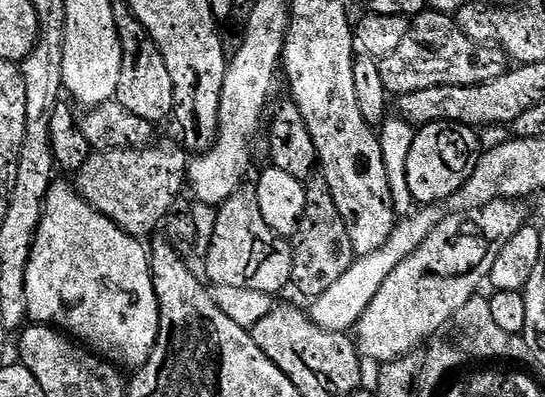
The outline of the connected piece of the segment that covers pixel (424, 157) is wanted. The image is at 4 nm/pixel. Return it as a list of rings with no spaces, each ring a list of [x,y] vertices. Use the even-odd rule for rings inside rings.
[[[447,119],[416,128],[406,165],[407,186],[414,204],[441,205],[437,203],[451,198],[456,191],[464,192],[483,154],[483,146],[473,131],[468,123],[450,123]]]

